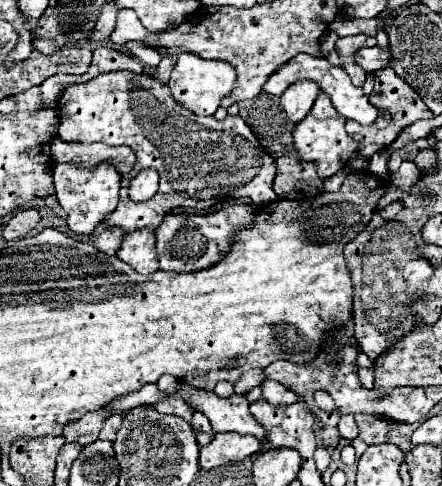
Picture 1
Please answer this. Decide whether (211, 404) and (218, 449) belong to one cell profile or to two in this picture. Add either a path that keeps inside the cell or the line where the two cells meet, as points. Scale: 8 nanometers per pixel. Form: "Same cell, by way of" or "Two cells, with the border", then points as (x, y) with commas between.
Two cells, with the border (215, 434), (236, 432), (240, 435), (253, 435), (265, 444)

